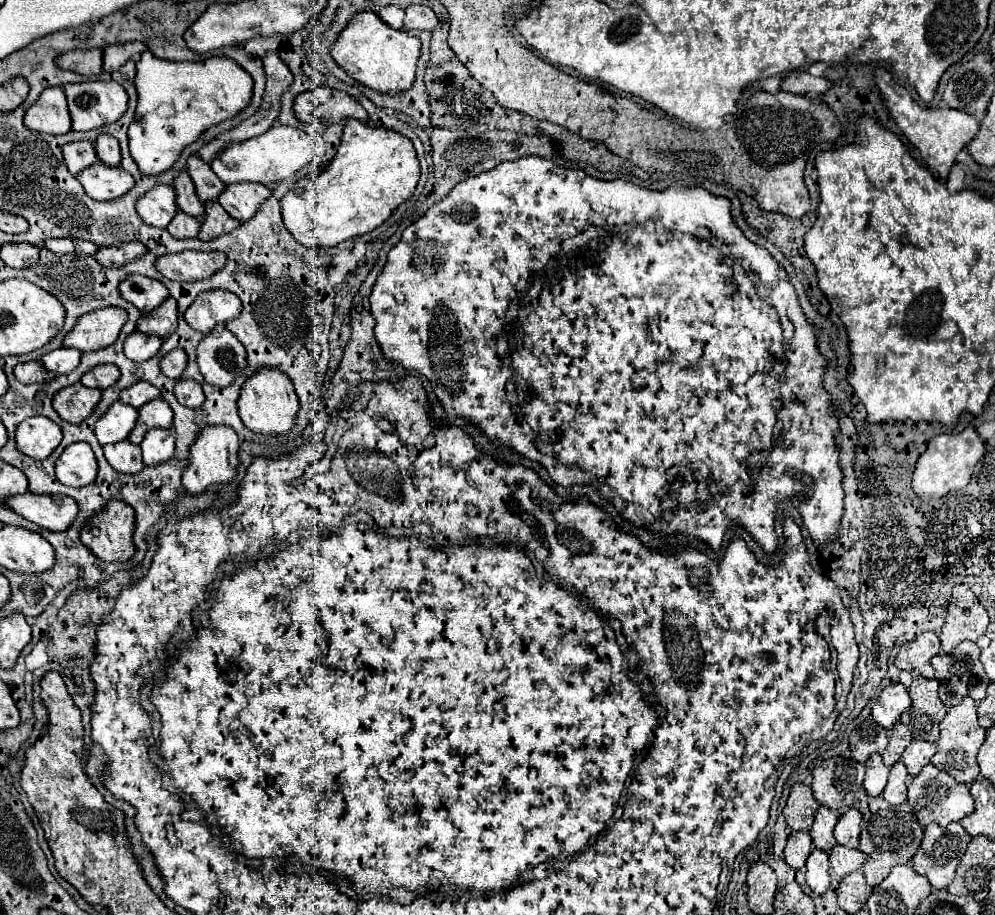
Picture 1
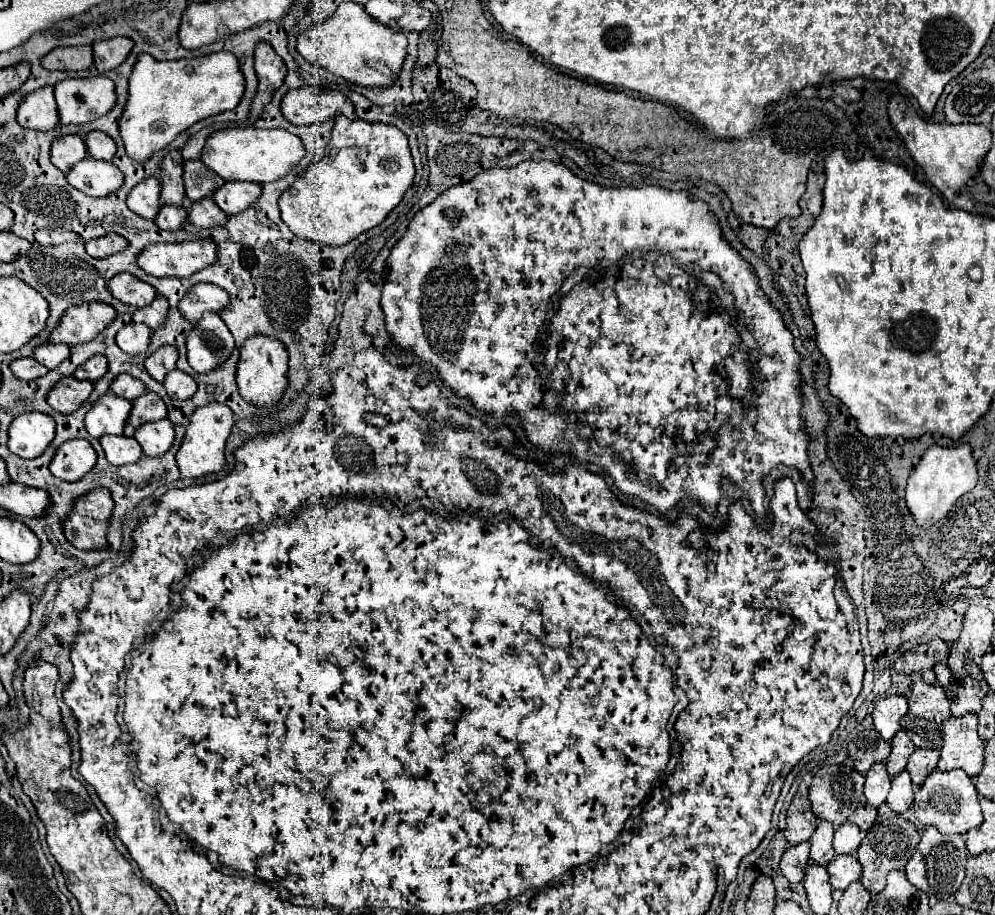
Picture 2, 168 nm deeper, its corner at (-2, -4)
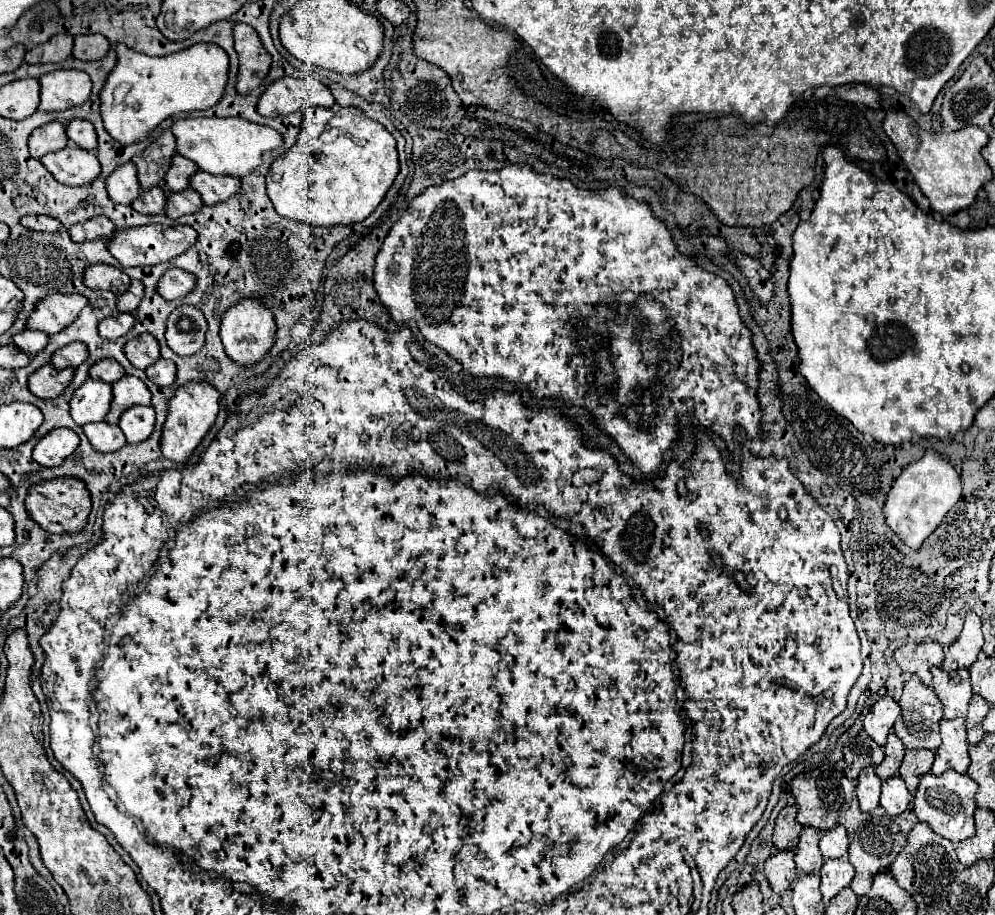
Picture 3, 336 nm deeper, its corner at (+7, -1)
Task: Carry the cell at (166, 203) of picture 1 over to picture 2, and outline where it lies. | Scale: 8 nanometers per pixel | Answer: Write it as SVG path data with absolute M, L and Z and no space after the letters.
M148 178L138 186L134 186L134 190L130 190L126 204L134 214L154 222L154 218L158 216L158 210L162 208L160 192L162 192L162 184L158 182L158 178Z

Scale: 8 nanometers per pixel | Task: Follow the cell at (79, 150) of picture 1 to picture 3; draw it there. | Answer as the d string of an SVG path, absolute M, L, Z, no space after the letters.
M59 121L45 123L29 135L29 153L35 159L43 157L49 151L59 151L65 145L67 145L67 135L65 135L65 127Z

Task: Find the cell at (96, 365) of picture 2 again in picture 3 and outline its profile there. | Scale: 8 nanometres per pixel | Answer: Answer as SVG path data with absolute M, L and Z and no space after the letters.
M79 341L69 343L67 347L61 347L61 349L57 349L57 351L51 355L51 363L53 363L53 367L57 367L57 369L77 367L77 365L81 365L85 359L87 359L87 347L85 347L83 343L79 343Z

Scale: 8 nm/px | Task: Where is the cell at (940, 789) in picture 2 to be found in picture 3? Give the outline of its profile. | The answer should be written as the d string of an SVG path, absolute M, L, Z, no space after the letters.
M953 769L945 771L939 777L927 773L921 775L921 783L913 801L913 811L919 817L919 821L929 823L937 835L949 841L963 841L975 835L975 821L973 821L973 811L977 809L975 793L977 793L977 783L967 775L959 775Z

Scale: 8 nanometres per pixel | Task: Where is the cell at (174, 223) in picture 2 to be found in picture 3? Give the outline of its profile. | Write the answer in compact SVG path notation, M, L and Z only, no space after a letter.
M151 187L149 191L141 191L141 199L135 199L131 207L143 215L165 213L165 193L161 187Z

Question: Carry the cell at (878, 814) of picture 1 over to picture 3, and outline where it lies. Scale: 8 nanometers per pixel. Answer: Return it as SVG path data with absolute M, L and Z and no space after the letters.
M851 803L851 807L839 817L839 825L843 825L849 835L849 861L855 867L851 889L855 895L865 895L871 889L873 877L889 869L893 859L899 855L899 851L907 843L907 837L899 831L899 825L889 815L885 815L881 807L869 813L863 813L857 803Z

